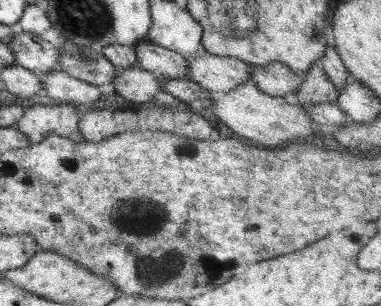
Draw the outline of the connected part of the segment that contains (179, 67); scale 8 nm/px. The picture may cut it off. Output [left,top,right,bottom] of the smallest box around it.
[134,39,189,80]

